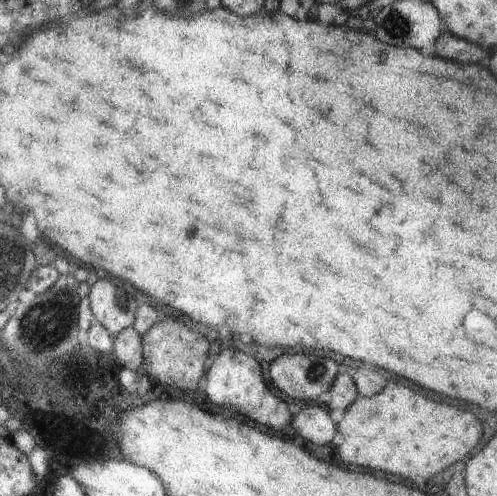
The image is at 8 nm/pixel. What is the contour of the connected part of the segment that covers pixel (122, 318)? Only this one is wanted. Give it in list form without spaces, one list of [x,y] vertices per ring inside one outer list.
[[[107,278],[97,280],[86,295],[93,320],[115,336],[134,321],[137,302],[125,294],[123,288],[111,284]]]

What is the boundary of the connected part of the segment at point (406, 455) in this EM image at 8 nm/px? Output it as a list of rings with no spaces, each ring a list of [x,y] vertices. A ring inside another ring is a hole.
[[[387,382],[383,392],[371,398],[357,397],[335,417],[341,442],[335,454],[341,462],[367,470],[389,472],[407,480],[431,478],[469,454],[479,442],[481,426],[471,412],[441,404],[399,384]],[[349,432],[349,434],[347,434]]]

